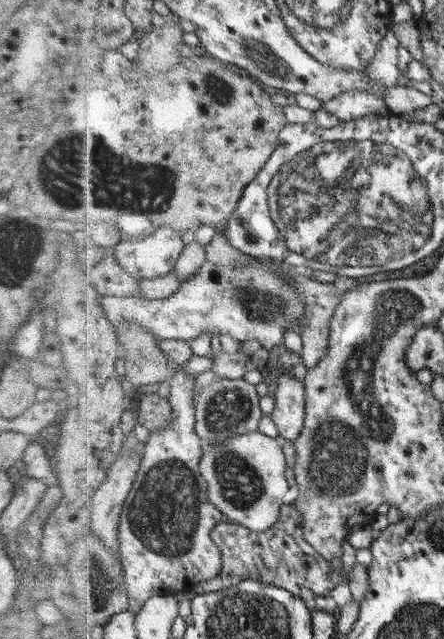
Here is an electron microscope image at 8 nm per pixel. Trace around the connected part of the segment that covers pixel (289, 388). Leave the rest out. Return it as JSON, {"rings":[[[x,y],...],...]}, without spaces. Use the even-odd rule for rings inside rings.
{"rings":[[[281,373],[275,382],[276,408],[272,413],[278,424],[281,439],[295,441],[302,435],[307,422],[307,389],[306,383],[293,375]]]}

